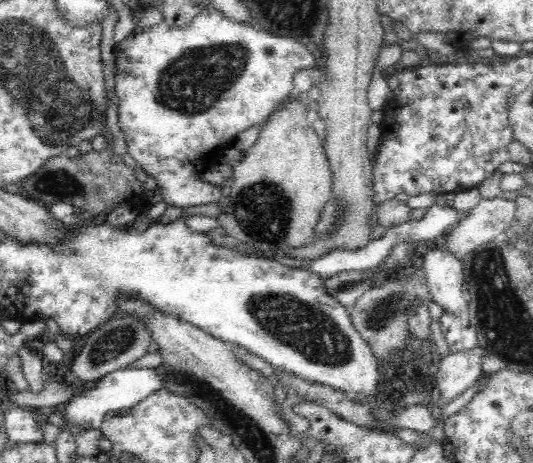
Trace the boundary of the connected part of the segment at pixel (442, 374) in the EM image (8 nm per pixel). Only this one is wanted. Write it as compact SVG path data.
M481 349L449 353L440 360L436 374L436 400L446 406L473 387L485 372L481 366Z

